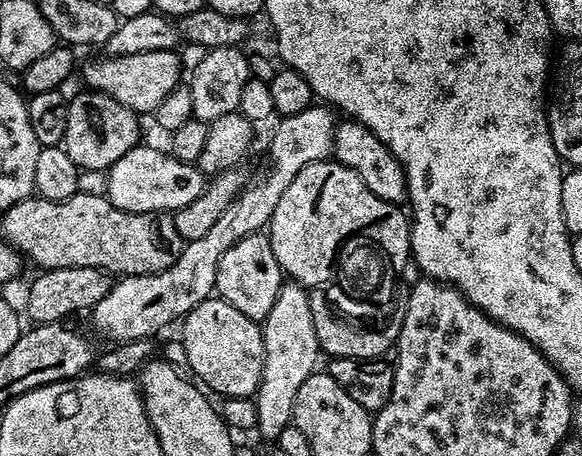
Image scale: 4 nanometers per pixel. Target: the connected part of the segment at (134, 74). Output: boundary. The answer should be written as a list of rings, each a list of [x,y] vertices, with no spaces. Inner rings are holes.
[[[176,50],[162,52],[138,52],[134,56],[103,56],[97,62],[84,66],[84,86],[89,90],[100,90],[103,94],[114,96],[120,104],[126,104],[137,115],[151,115],[170,96],[170,92],[181,85],[180,58]]]

